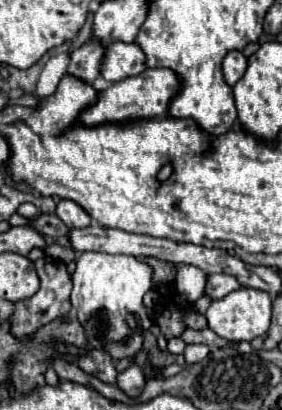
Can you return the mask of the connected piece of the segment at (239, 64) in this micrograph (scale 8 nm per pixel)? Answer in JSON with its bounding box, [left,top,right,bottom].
[224,52,248,86]

